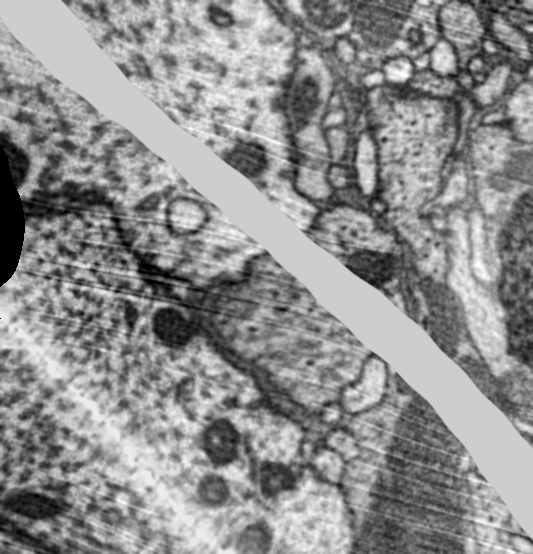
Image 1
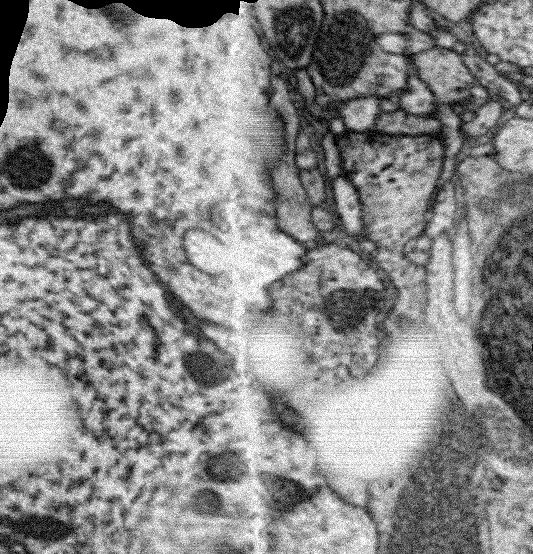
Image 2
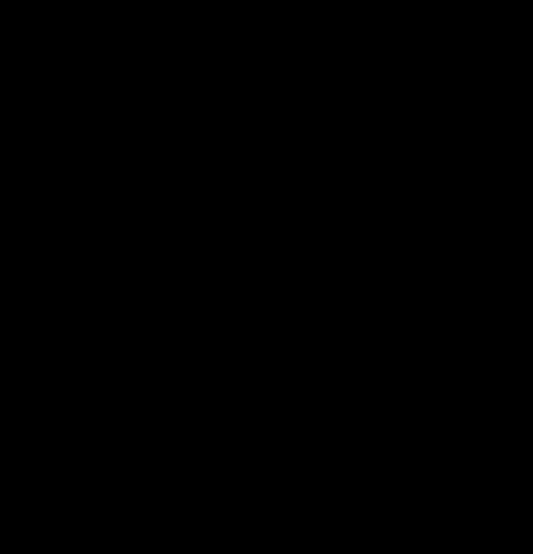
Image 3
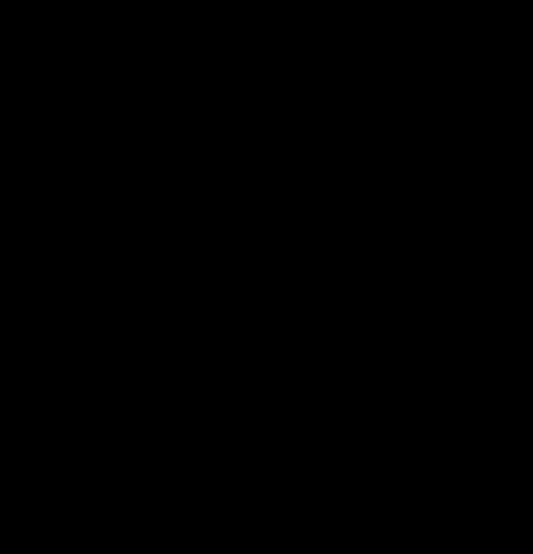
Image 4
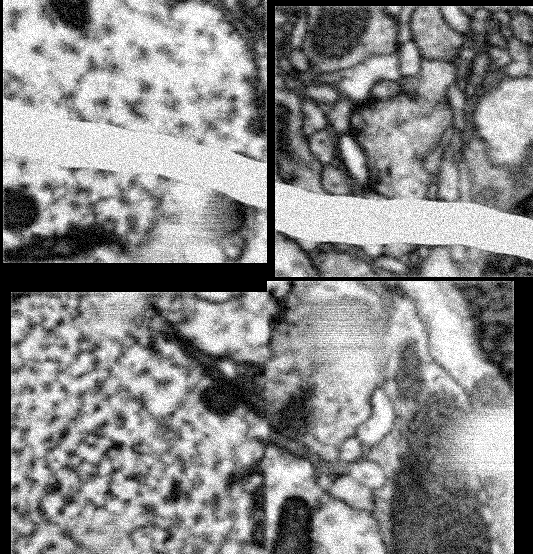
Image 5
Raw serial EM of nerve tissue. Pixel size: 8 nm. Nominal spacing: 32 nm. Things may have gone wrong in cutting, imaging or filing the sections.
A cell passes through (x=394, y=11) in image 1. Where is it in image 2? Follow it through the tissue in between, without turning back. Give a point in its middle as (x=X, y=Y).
(x=344, y=60)

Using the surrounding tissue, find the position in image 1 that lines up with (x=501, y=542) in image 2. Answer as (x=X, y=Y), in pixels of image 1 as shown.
(x=485, y=527)

